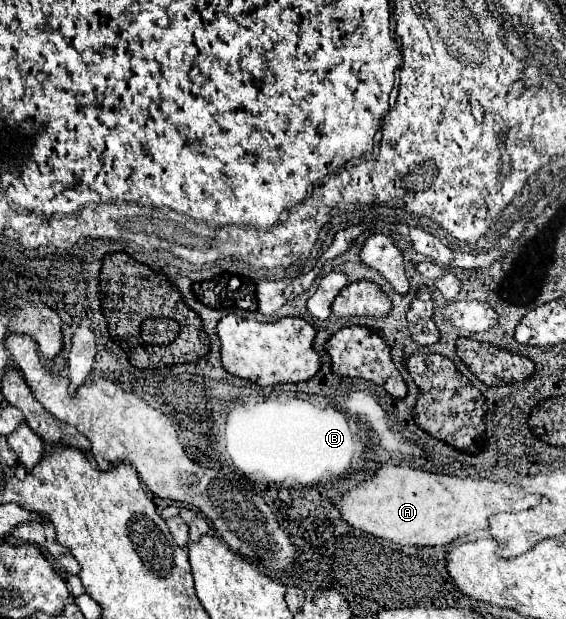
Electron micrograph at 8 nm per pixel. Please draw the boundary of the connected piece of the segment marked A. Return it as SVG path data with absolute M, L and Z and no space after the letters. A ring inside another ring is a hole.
M381 468L371 480L345 492L335 506L347 524L375 538L401 546L445 546L469 532L485 530L489 516L527 510L537 500L539 496L503 482L443 476L413 468Z

